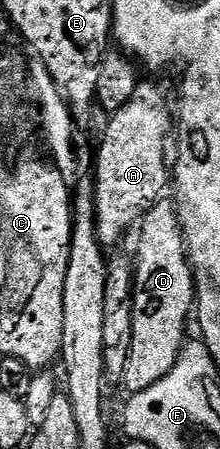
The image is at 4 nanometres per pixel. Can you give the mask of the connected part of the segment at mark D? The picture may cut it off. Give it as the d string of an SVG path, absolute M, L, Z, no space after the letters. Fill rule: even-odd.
M165 197L145 212L139 224L137 273L133 276L133 340L123 380L126 388L142 391L171 373L181 354L181 344L187 339L185 322L190 322L194 311L193 267L185 251L174 200Z

